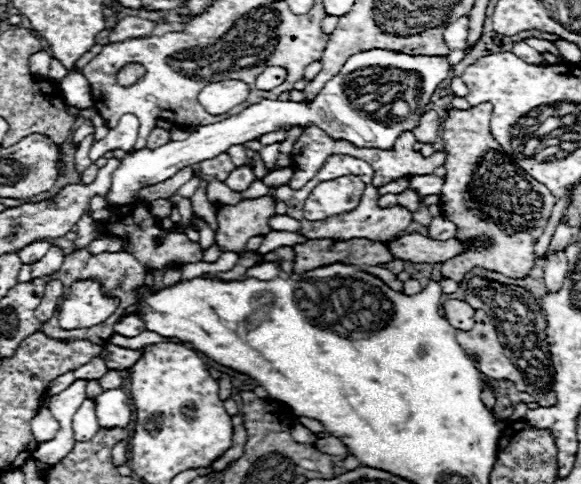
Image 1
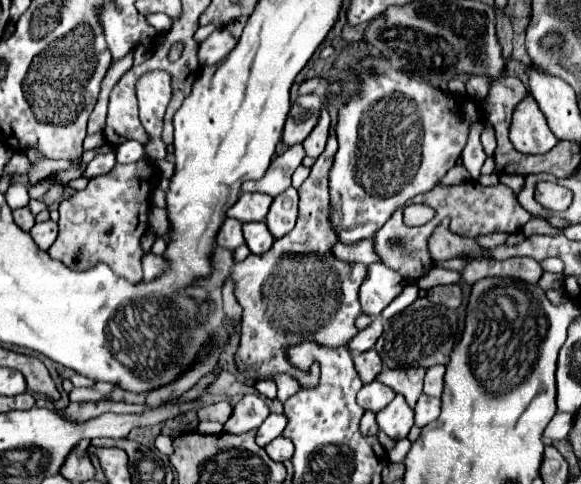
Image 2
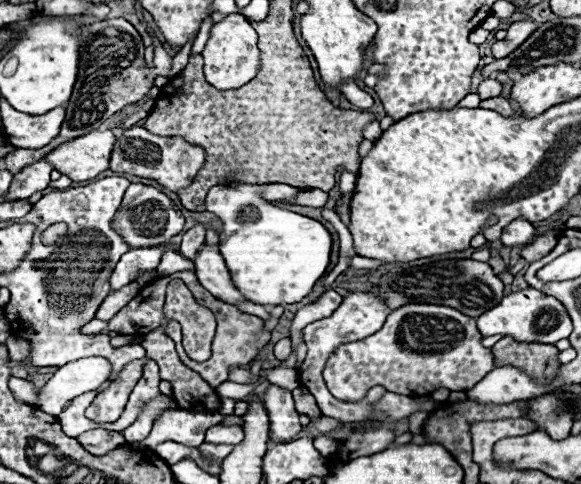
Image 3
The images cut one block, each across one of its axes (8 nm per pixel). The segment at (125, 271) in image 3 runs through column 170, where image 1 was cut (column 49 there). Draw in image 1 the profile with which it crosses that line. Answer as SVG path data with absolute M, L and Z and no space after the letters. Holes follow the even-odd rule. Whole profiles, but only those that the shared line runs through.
M36 240L36 244L28 244L28 248L22 248L18 252L18 256L24 264L32 264L32 262L40 260L48 250L50 250L50 244L46 240Z

